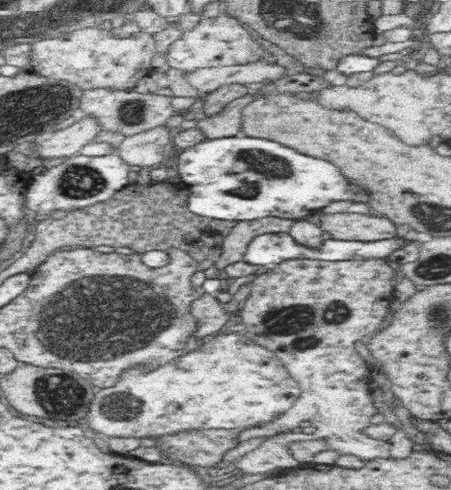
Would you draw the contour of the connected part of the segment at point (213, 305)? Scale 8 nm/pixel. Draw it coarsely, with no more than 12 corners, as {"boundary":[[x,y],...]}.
{"boundary":[[201,294],[190,312],[196,338],[218,332],[229,318],[216,295]]}

